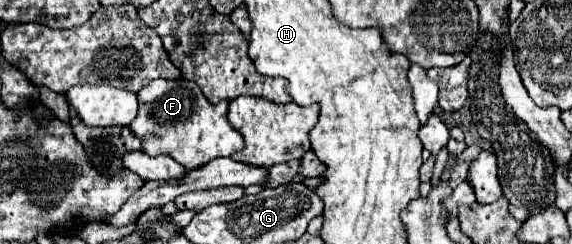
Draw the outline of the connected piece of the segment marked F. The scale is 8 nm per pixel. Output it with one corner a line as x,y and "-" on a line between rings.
154,80
138,92
140,110
130,130
142,140
142,152
148,156
166,154
184,168
200,168
218,156
230,156
242,150
244,140
238,130
228,124
228,102
210,104
198,84
190,80

